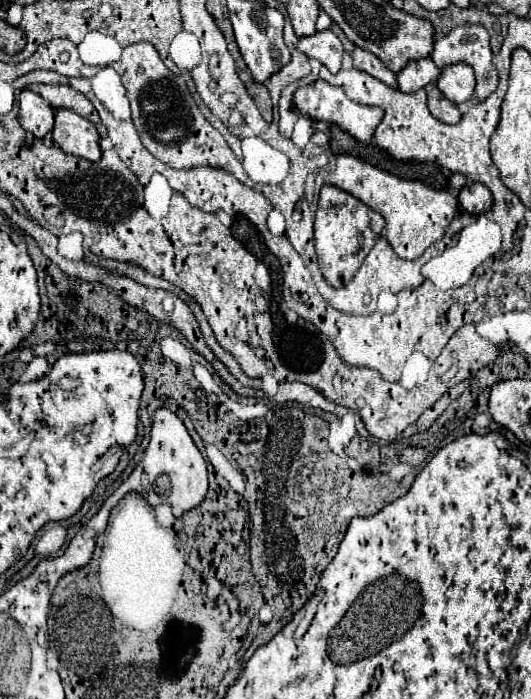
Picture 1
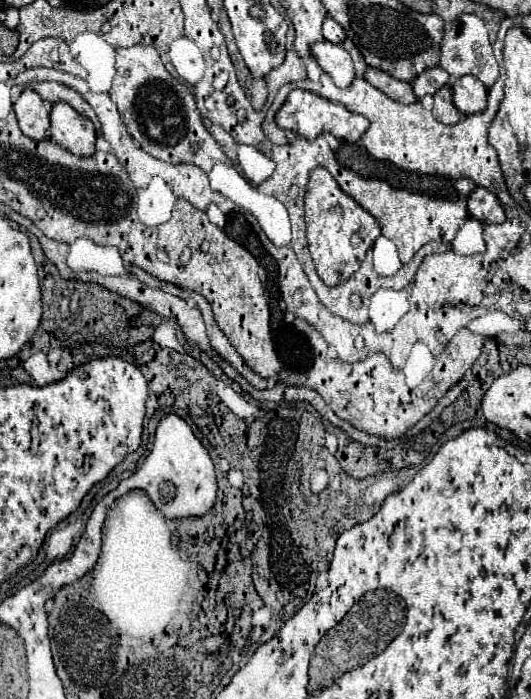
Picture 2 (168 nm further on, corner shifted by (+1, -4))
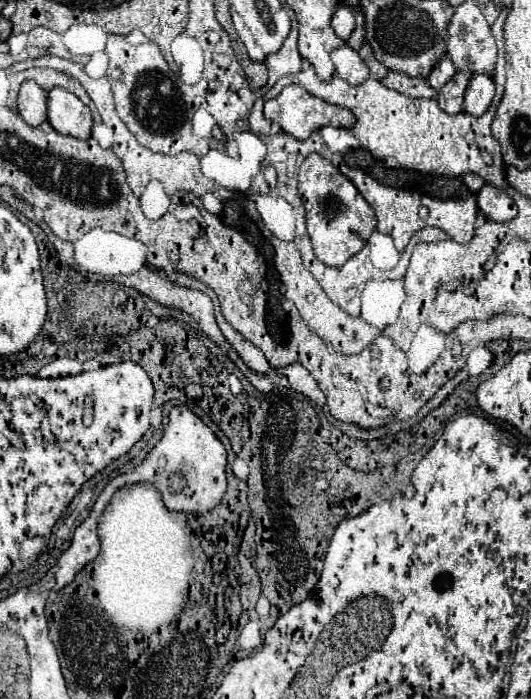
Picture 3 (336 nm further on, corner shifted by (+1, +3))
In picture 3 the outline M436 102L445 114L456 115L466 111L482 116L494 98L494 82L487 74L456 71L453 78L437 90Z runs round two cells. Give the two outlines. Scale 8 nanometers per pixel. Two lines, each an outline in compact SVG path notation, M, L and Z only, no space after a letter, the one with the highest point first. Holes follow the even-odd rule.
M456 71L453 78L437 90L438 94L435 99L438 107L445 114L456 115L463 112L464 95L470 77L470 73Z
M472 74L464 95L463 111L482 116L494 98L494 82L487 74Z

